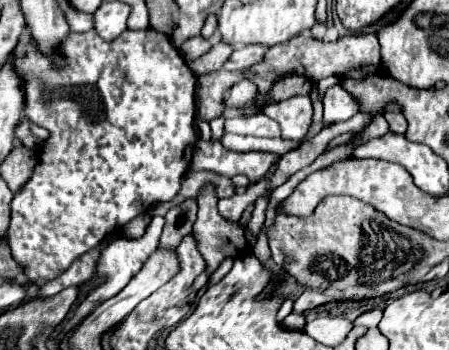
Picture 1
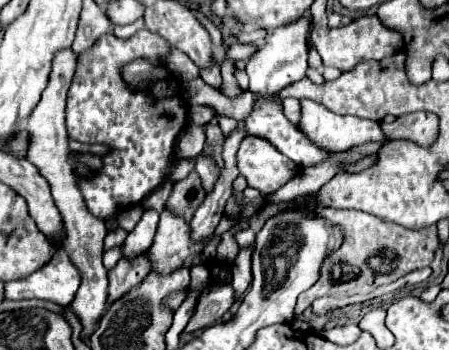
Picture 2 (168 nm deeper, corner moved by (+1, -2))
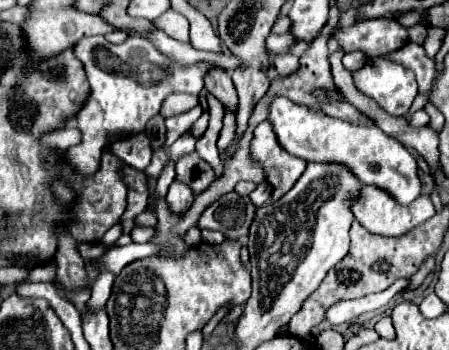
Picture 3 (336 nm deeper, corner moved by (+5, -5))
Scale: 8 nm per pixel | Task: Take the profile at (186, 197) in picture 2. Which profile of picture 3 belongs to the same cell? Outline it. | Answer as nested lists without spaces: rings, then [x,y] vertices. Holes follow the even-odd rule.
[[[190,153],[176,163],[176,181],[188,185],[194,195],[200,195],[212,185],[214,171],[196,153]]]

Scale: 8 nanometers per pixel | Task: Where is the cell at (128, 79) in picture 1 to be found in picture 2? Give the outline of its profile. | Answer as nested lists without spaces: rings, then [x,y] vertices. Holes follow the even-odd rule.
[[[144,28],[128,40],[120,40],[110,32],[78,58],[78,68],[68,90],[66,104],[68,134],[78,142],[106,144],[112,148],[104,156],[102,170],[86,178],[78,176],[88,210],[100,220],[112,218],[118,208],[138,204],[154,188],[158,188],[170,172],[174,142],[186,126],[184,102],[178,96],[154,100],[144,92],[134,94],[120,74],[120,68],[134,58],[150,58],[154,64],[164,64],[168,50],[170,46],[162,36],[154,36]]]

